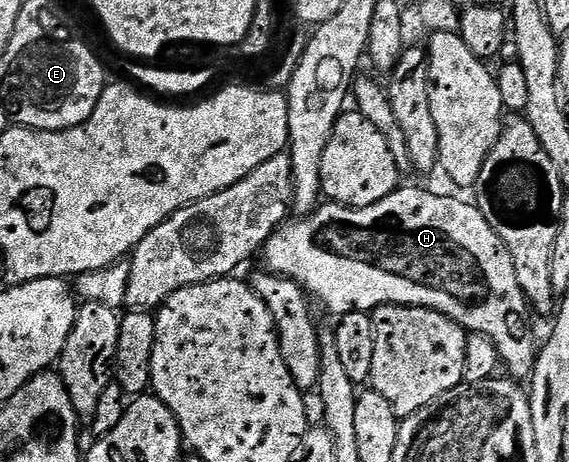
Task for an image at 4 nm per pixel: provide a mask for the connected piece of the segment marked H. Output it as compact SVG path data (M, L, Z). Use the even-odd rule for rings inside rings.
M398 186L396 191L391 192L383 201L366 207L343 207L340 203L325 201L318 206L316 211L304 217L293 217L281 224L277 232L272 235L263 248L265 255L264 266L274 275L280 275L287 279L293 279L303 288L314 300L318 299L334 317L342 317L356 311L372 313L379 307L426 307L432 311L443 313L447 318L453 319L466 332L475 335L486 335L491 337L493 344L499 349L502 364L509 367L508 374L518 380L525 381L532 376L533 367L537 364L539 354L539 343L533 340L533 331L529 328L529 314L531 308L525 300L523 289L519 289L519 277L515 277L515 265L508 249L503 241L495 233L495 229L483 217L483 213L472 202L464 203L461 199L452 199L449 195L436 195L433 191L424 191L421 187Z

